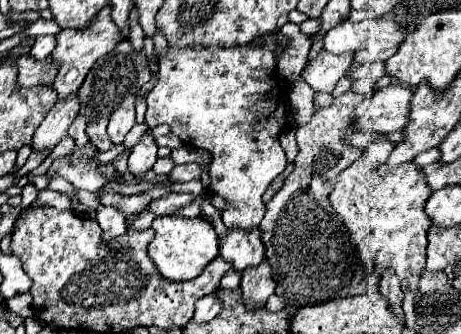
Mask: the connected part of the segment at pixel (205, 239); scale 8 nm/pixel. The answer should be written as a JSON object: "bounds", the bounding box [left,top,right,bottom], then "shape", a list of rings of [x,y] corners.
{"bounds":[148,217,218,281],"shape":[[[156,217],[152,221],[154,239],[148,245],[148,257],[156,265],[158,273],[168,281],[188,281],[198,277],[202,269],[218,255],[218,235],[208,221],[180,219],[180,217]]]}

